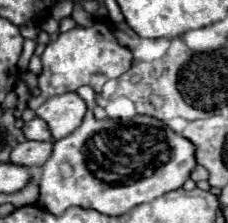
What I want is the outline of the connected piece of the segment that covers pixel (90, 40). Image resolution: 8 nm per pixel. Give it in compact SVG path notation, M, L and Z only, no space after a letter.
M94 21L94 25L88 29L74 27L68 33L60 33L58 39L46 45L42 53L42 71L38 75L40 95L32 97L28 101L28 107L36 111L38 105L42 105L46 99L60 93L76 91L82 85L90 85L96 93L100 93L102 85L108 79L120 77L130 69L130 65L132 65L132 53L116 41L116 37L112 35L112 29L106 23Z

